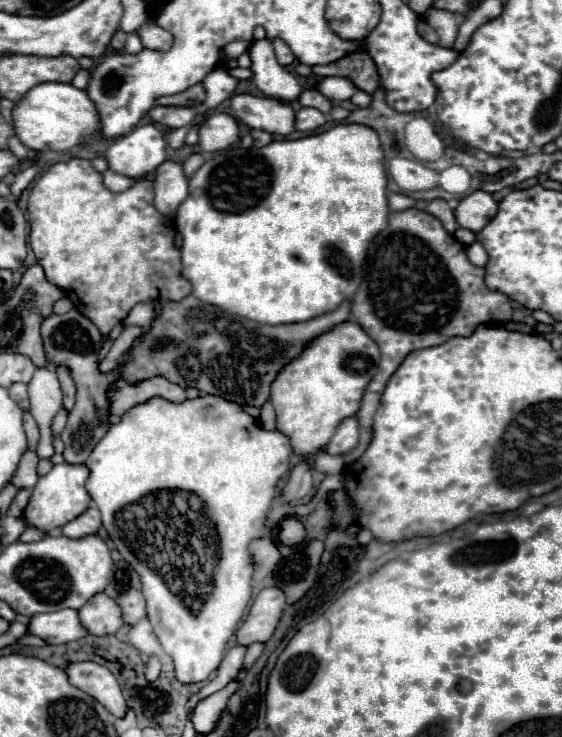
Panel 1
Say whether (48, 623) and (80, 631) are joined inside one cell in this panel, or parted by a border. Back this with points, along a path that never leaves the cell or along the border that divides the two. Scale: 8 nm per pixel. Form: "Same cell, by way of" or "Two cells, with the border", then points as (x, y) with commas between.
Same cell, by way of (64, 631)

